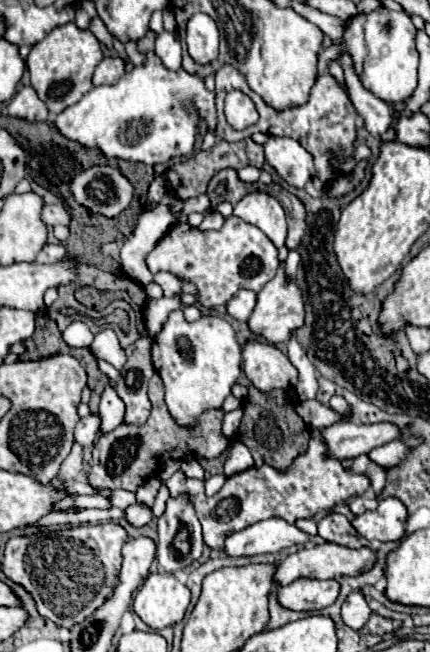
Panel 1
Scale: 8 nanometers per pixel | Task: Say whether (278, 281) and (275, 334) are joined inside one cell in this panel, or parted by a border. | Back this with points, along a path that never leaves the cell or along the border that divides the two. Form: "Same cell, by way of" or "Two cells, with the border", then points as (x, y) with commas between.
Same cell, by way of (274, 333)

